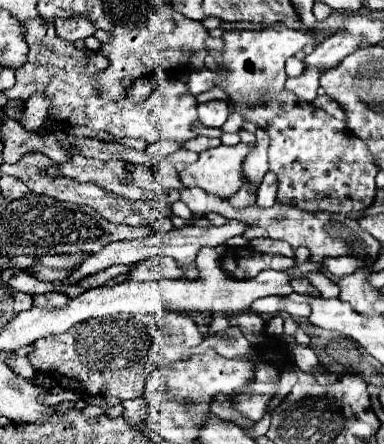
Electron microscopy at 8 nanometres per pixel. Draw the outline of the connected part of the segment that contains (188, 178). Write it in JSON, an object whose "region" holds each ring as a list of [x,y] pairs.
{"region":[[[217,146],[199,154],[199,160],[179,172],[183,186],[199,186],[219,198],[231,198],[241,186],[241,162],[251,146]]]}

